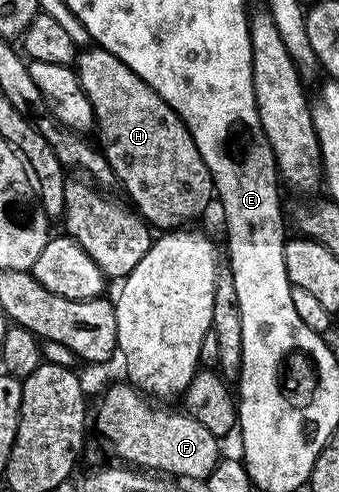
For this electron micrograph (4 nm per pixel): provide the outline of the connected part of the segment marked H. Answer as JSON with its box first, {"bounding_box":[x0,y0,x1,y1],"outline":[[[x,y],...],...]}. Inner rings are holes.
{"bounding_box":[75,46,214,230],"outline":[[[89,46],[78,51],[75,71],[93,107],[99,147],[117,176],[118,185],[122,189],[125,187],[126,194],[133,199],[131,204],[137,215],[154,229],[159,228],[157,230],[180,229],[196,221],[193,219],[204,214],[209,199],[214,199],[213,179],[179,114],[175,114],[175,110],[171,110],[171,106],[167,106],[167,102],[163,102],[163,98],[159,98],[159,94],[151,90],[139,74],[135,74],[135,70],[119,62],[119,58],[107,50]]]}

